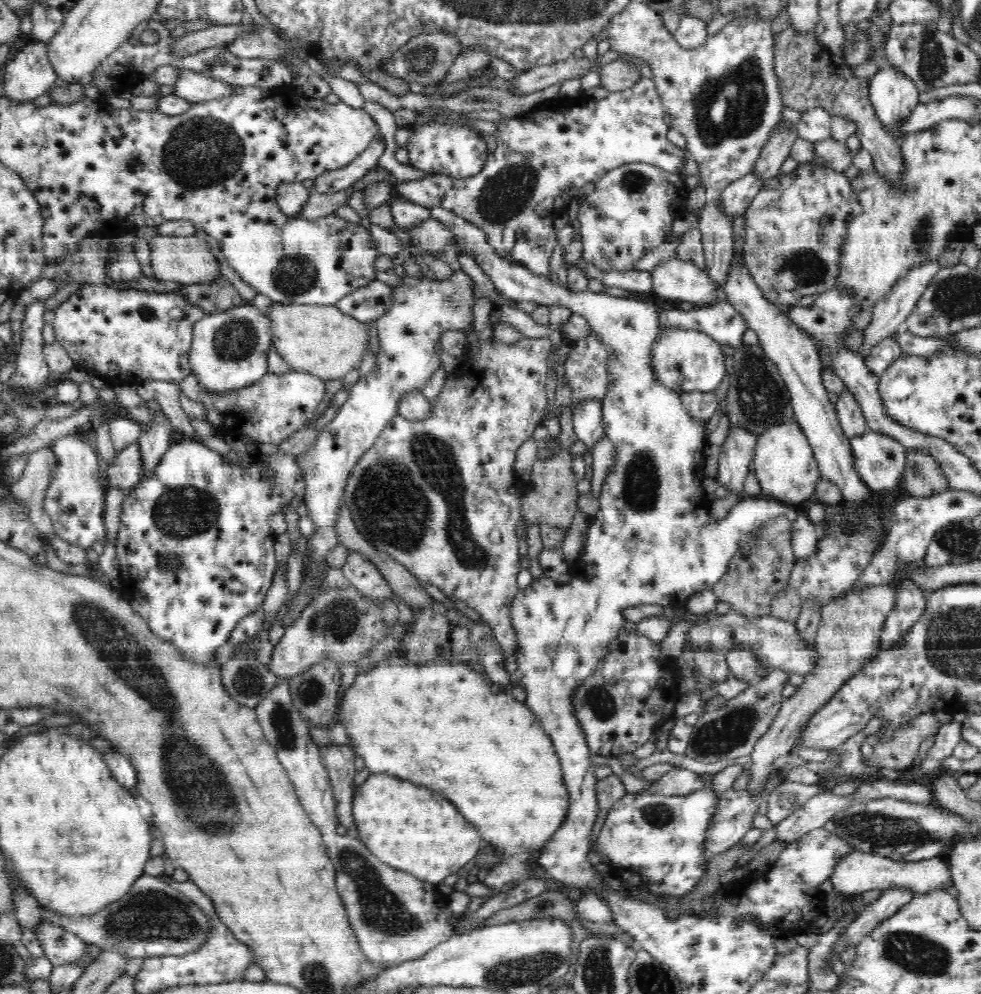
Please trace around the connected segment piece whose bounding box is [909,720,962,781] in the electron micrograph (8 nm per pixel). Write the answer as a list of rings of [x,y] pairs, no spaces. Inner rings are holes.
[[[951,720],[944,723],[935,734],[935,741],[931,749],[927,752],[926,758],[918,769],[911,768],[912,771],[922,772],[923,776],[910,778],[910,781],[918,781],[920,779],[930,779],[927,776],[929,772],[936,770],[941,765],[941,760],[948,758],[953,753],[954,747],[962,740],[960,738],[960,723]]]

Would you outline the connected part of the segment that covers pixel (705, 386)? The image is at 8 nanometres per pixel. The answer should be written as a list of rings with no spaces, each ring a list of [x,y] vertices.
[[[662,328],[652,348],[652,369],[656,380],[678,394],[715,391],[726,374],[724,359],[720,342],[692,328]]]

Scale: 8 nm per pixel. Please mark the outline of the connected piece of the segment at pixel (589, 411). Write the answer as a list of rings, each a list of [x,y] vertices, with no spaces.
[[[582,402],[576,408],[572,407],[572,426],[576,433],[577,440],[584,442],[587,451],[591,452],[594,444],[602,437],[604,432],[604,421],[601,420],[602,405],[600,402]]]

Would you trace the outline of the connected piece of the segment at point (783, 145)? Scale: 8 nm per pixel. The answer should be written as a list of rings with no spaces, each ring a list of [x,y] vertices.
[[[778,126],[772,130],[770,142],[764,146],[759,160],[755,162],[754,166],[756,175],[763,180],[765,186],[768,180],[771,180],[773,176],[780,172],[780,166],[782,166],[782,163],[790,154],[792,144],[798,140],[798,137],[797,130],[782,133]]]

